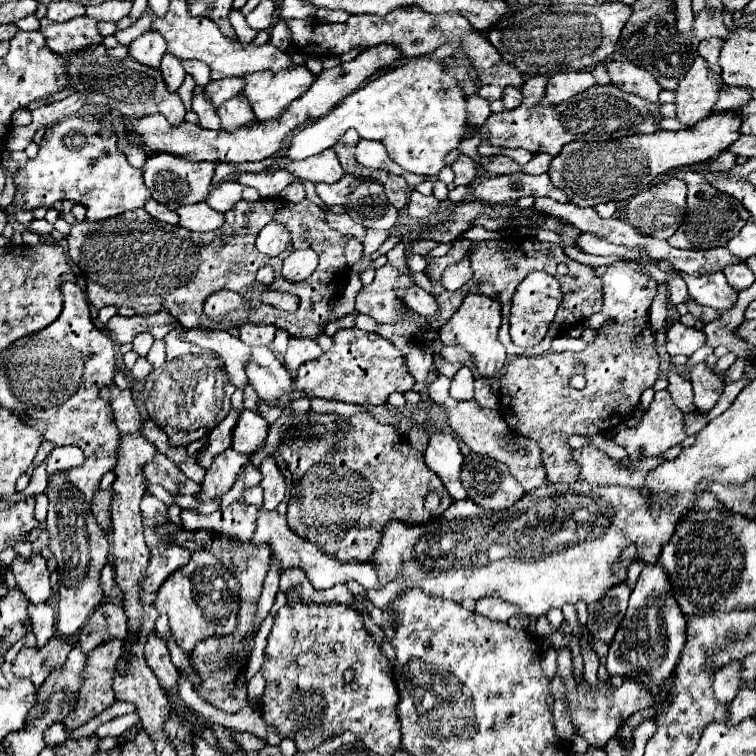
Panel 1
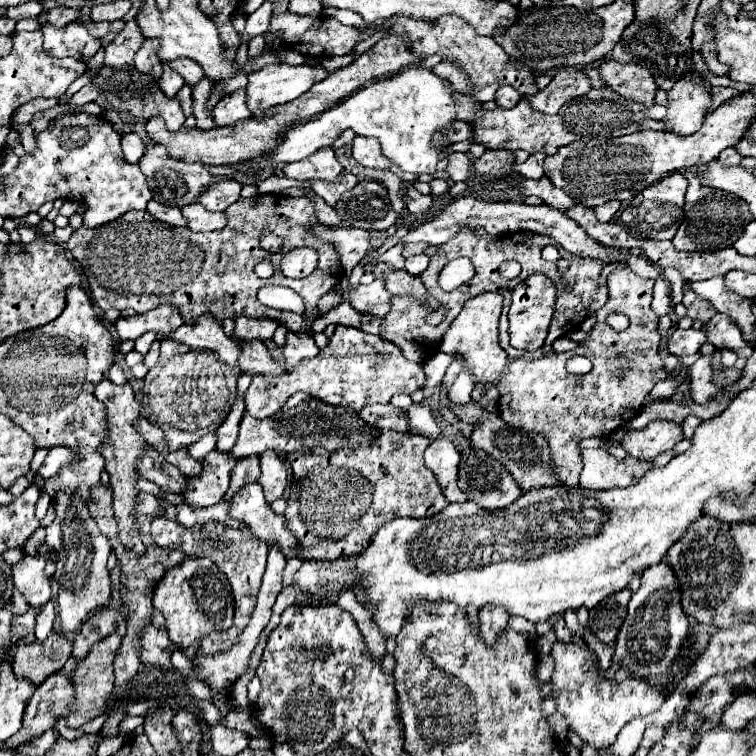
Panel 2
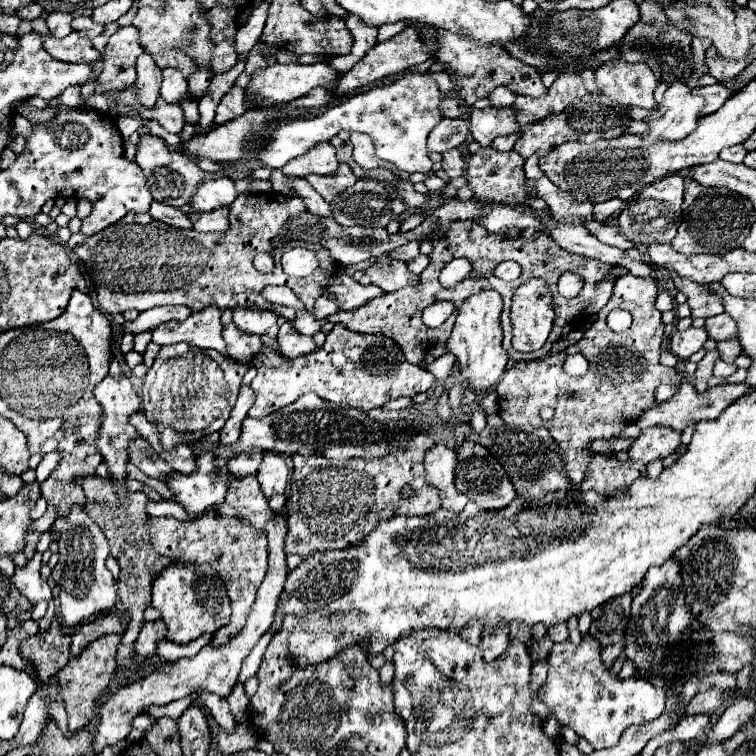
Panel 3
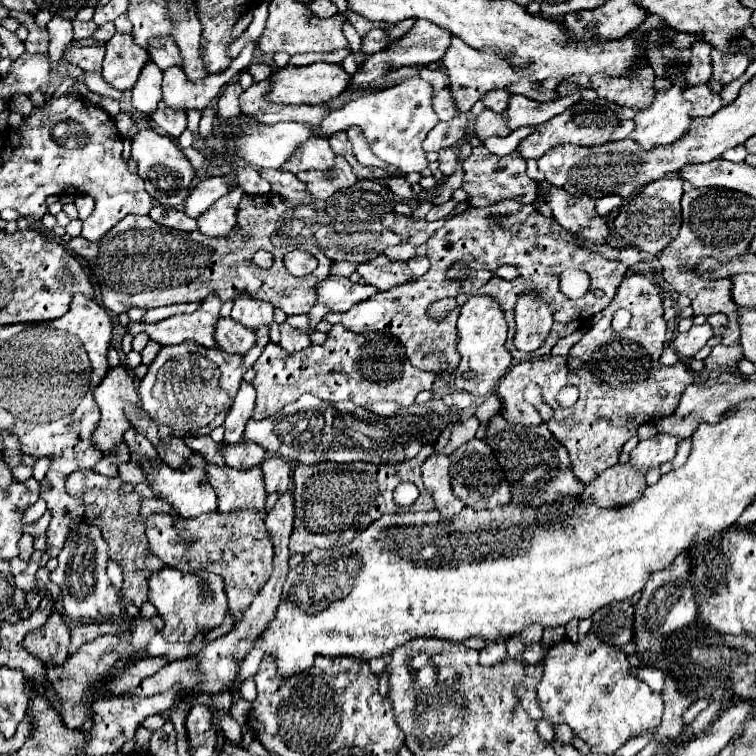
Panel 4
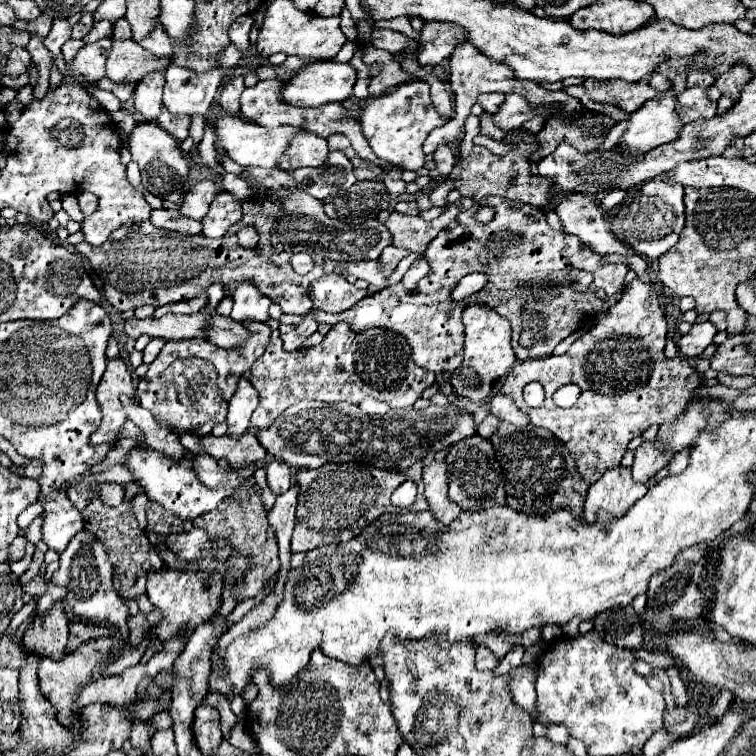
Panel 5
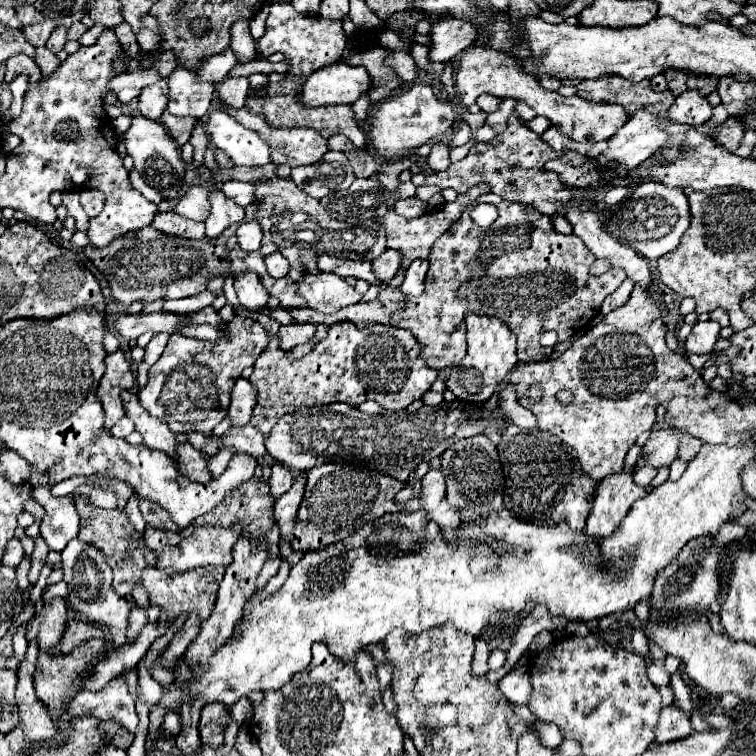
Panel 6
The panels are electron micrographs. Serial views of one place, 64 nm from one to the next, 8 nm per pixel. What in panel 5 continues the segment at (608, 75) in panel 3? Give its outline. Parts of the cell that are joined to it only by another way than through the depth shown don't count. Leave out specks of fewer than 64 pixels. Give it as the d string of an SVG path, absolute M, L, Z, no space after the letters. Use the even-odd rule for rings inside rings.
M650 74L638 82L626 80L586 80L584 88L594 102L614 104L626 112L636 112L644 102L660 98L660 94L648 84Z

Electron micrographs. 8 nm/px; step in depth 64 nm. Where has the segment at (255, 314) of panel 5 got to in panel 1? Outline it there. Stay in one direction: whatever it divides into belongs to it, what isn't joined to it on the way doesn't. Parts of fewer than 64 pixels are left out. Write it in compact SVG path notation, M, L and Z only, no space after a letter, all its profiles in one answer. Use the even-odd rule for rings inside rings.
M244 324L240 326L240 340L248 346L270 346L276 328L270 324Z

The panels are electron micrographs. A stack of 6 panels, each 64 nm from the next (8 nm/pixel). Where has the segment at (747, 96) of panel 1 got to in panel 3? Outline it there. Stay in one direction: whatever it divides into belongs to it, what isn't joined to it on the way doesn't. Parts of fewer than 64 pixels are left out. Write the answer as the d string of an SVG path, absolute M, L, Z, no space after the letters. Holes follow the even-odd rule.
M714 84L714 86L702 86L702 88L696 88L696 92L700 92L700 96L704 96L706 100L706 106L704 106L704 116L706 114L712 114L716 112L734 92L722 84Z

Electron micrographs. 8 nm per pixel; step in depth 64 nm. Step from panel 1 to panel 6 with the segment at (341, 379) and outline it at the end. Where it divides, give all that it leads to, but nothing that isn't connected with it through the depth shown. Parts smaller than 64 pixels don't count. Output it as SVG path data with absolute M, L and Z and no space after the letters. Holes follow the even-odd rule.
M338 322L330 326L328 336L300 360L282 352L278 336L274 334L268 348L262 356L258 356L252 368L250 382L258 390L258 404L250 424L268 436L282 414L308 404L346 402L350 406L358 406L364 400L376 400L386 410L408 408L414 400L422 398L426 390L430 390L438 376L436 370L418 360L418 352L420 348L408 330L382 324L358 330L352 322Z

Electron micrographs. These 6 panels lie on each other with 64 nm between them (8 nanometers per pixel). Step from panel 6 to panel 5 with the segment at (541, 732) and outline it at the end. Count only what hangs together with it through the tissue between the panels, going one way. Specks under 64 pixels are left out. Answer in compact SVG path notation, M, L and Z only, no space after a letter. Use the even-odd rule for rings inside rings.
M548 724L548 734L546 734L548 740L556 742L556 744L566 744L570 734L568 734L568 728L564 728L562 724Z

